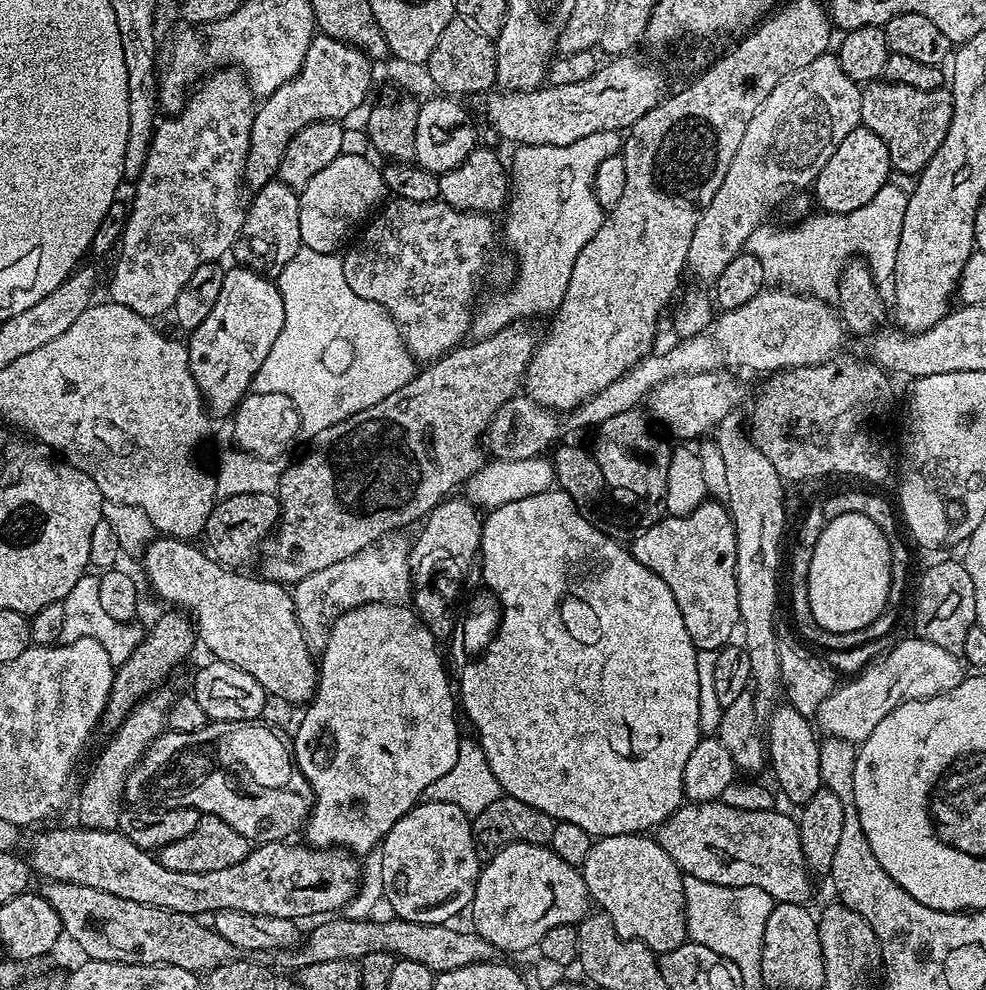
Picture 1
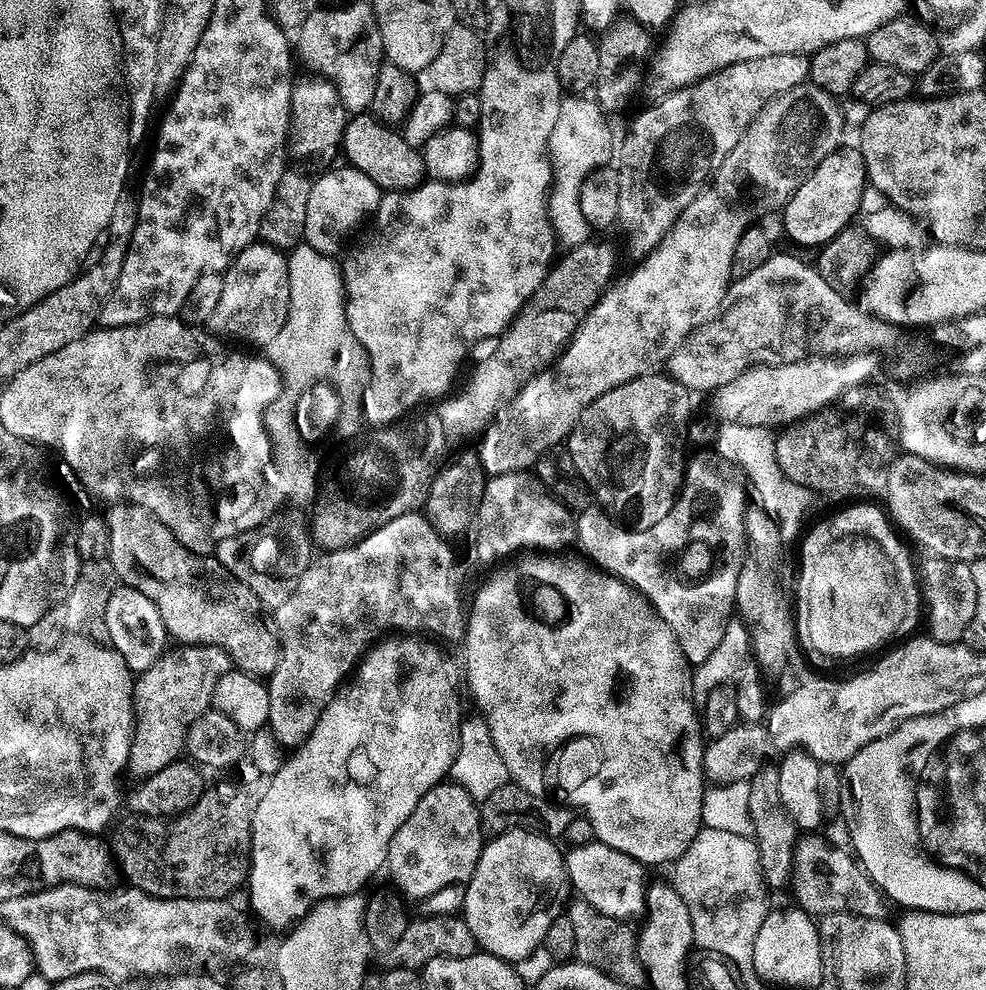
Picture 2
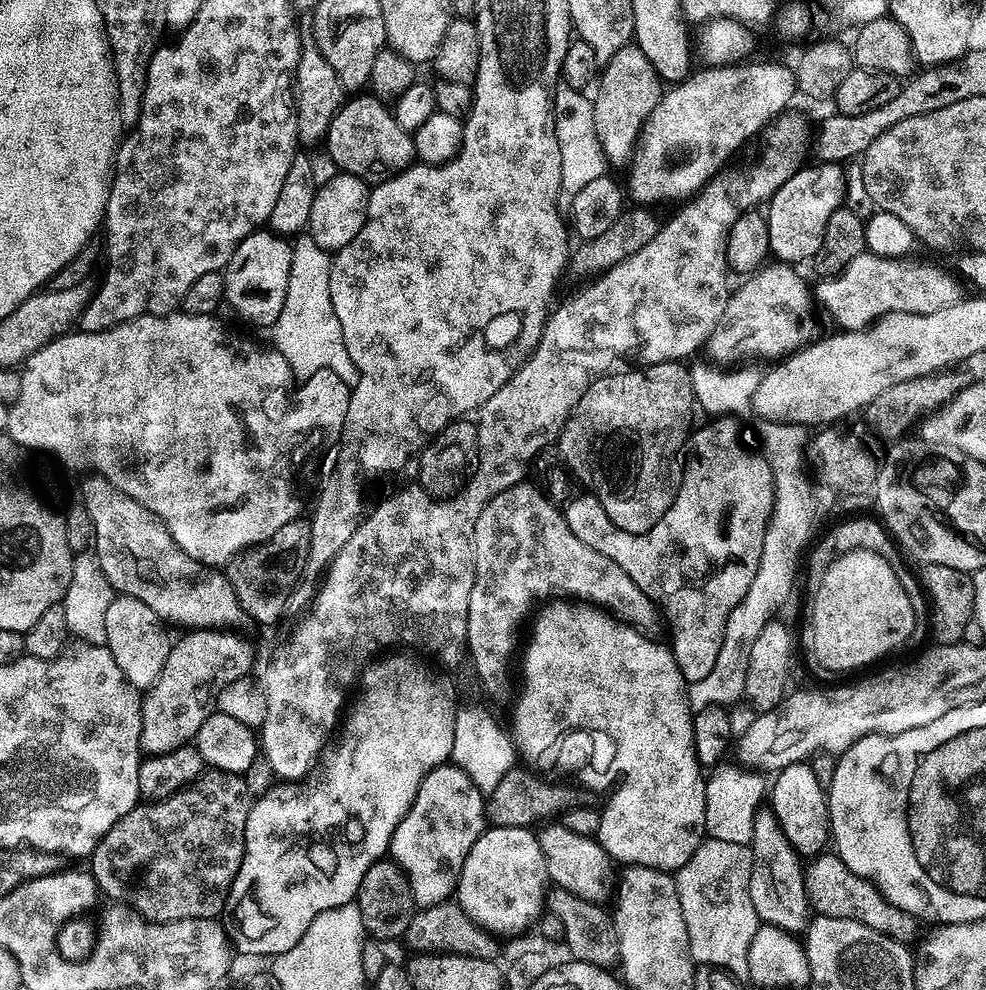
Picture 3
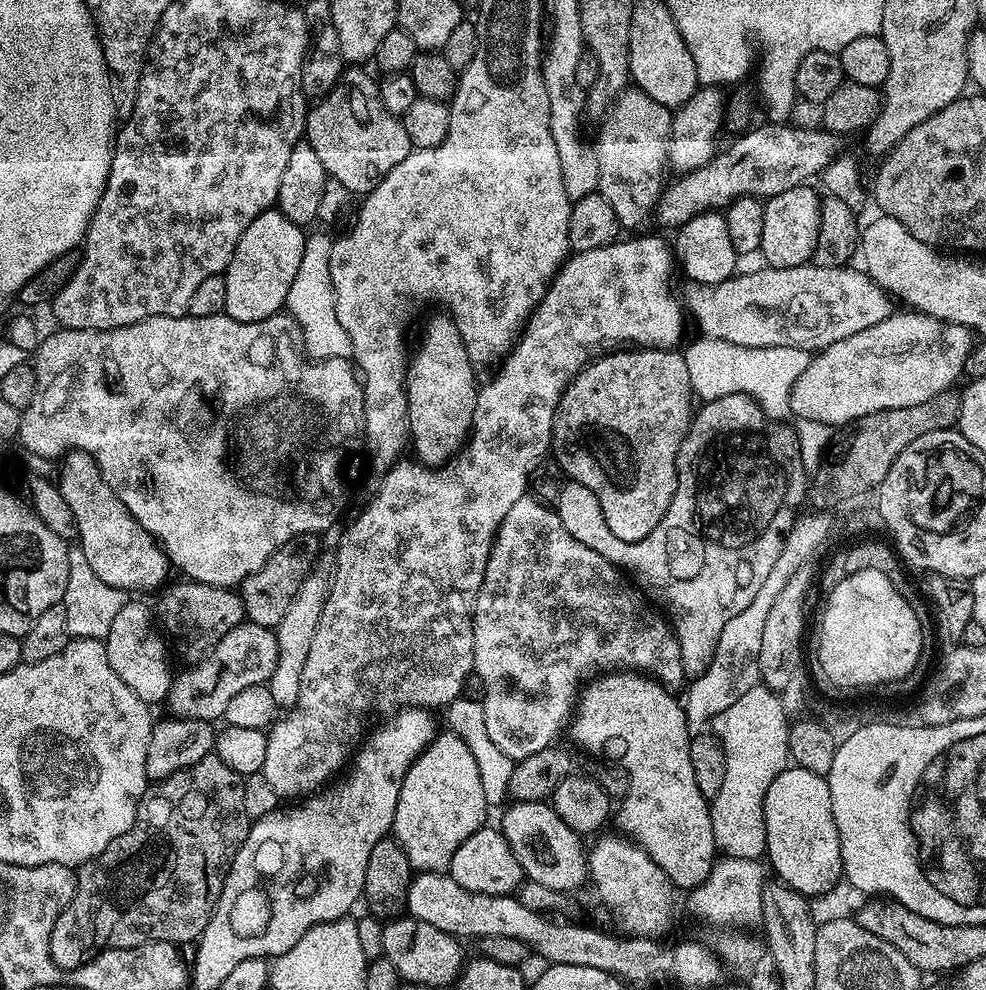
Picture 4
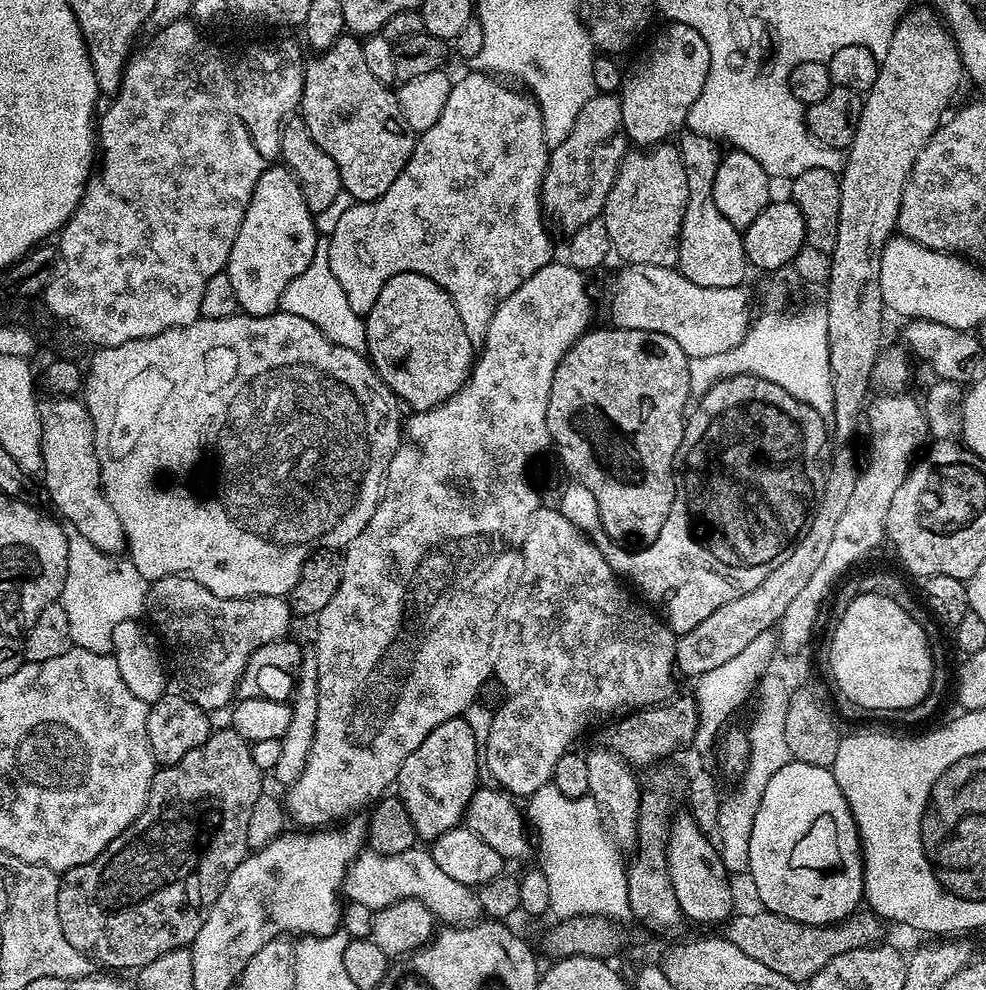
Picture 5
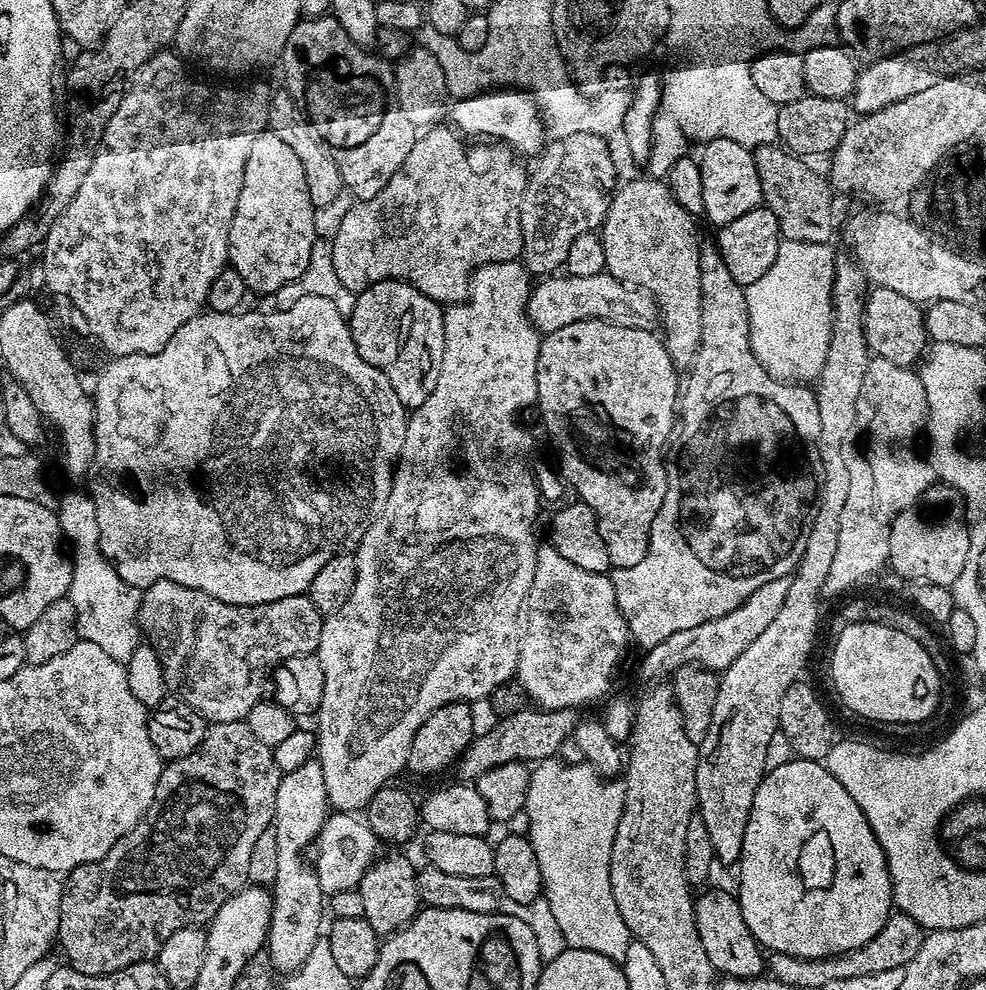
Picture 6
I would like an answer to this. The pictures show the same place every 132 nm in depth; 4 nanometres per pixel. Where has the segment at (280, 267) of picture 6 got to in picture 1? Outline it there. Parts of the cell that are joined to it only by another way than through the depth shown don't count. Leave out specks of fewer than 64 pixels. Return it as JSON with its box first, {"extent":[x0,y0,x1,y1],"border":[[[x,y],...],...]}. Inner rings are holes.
{"extent":[186,266,284,418],"border":[[[247,266],[235,267],[225,271],[222,294],[218,294],[218,302],[214,302],[214,310],[210,310],[206,322],[202,322],[202,326],[192,331],[186,340],[190,374],[213,417],[228,418],[233,415],[241,400],[250,392],[252,379],[258,374],[262,362],[266,362],[266,354],[270,354],[270,346],[274,346],[284,325],[282,294],[277,281],[267,280],[263,271]]]}

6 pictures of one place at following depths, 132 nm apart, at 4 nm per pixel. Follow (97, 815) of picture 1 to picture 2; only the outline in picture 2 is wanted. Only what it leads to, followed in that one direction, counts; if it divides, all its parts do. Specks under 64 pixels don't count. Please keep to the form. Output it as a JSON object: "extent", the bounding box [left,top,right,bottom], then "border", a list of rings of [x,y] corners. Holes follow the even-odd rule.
{"extent":[126,644,234,778],"border":[[[180,644],[172,647],[160,655],[150,670],[139,673],[134,680],[134,723],[126,772],[135,778],[158,774],[158,770],[181,759],[184,739],[194,718],[212,708],[212,695],[218,678],[234,668],[231,658],[218,646]]]}

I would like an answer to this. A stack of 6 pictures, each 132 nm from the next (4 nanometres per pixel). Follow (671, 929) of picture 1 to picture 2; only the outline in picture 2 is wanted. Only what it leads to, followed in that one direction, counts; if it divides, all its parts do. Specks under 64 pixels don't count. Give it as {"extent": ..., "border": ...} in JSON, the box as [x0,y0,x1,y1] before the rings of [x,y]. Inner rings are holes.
{"extent":[566,842,646,922],"border":[[[599,842],[569,847],[566,852],[568,879],[575,895],[584,900],[594,910],[606,914],[615,920],[632,922],[632,919],[643,917],[646,912],[646,879],[645,865],[638,863],[630,854],[614,850]]]}

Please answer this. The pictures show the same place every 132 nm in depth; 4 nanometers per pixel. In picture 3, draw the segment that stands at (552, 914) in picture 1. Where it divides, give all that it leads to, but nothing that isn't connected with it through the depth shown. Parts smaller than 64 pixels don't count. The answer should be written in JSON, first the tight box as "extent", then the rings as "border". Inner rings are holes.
{"extent":[454,827,546,937],"border":[[[485,827],[466,854],[454,896],[474,923],[497,937],[535,925],[546,908],[544,855],[537,835],[528,828]]]}

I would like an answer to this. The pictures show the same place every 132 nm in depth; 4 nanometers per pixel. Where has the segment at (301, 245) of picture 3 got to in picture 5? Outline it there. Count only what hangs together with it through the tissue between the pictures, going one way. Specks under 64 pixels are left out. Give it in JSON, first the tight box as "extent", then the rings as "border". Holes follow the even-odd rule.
{"extent":[279,243,367,354],"border":[[[317,243],[314,258],[310,258],[310,266],[306,266],[306,270],[302,270],[302,274],[298,274],[290,286],[286,286],[286,294],[282,294],[280,299],[279,311],[306,318],[306,322],[314,322],[314,326],[326,334],[331,344],[346,346],[346,350],[361,354],[367,353],[364,317],[353,310],[342,286],[338,286],[338,278],[334,278],[334,270],[330,270],[327,243]]]}

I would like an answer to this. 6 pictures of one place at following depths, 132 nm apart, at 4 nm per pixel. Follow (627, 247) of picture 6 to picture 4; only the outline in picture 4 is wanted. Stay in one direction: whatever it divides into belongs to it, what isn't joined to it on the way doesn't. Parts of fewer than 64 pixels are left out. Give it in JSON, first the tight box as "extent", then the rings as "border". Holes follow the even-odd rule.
{"extent":[594,87,673,229],"border":[[[629,87],[616,100],[607,121],[609,124],[596,142],[594,159],[598,162],[598,191],[602,198],[606,198],[606,202],[610,202],[621,229],[642,227],[651,216],[653,219],[654,213],[660,207],[660,199],[666,187],[664,171],[669,171],[670,168],[669,150],[673,115],[673,109],[651,100],[637,87]]]}

